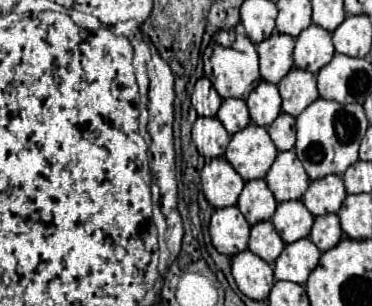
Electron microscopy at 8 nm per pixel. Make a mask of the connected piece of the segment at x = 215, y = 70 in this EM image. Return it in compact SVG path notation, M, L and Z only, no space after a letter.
M227 30L217 32L211 38L211 44L205 50L203 60L205 60L205 76L211 80L213 88L217 90L217 94L223 100L227 100L227 98L245 100L251 94L251 90L255 90L255 86L259 86L259 82L261 82L255 44L243 34L235 34L235 32L227 32Z

